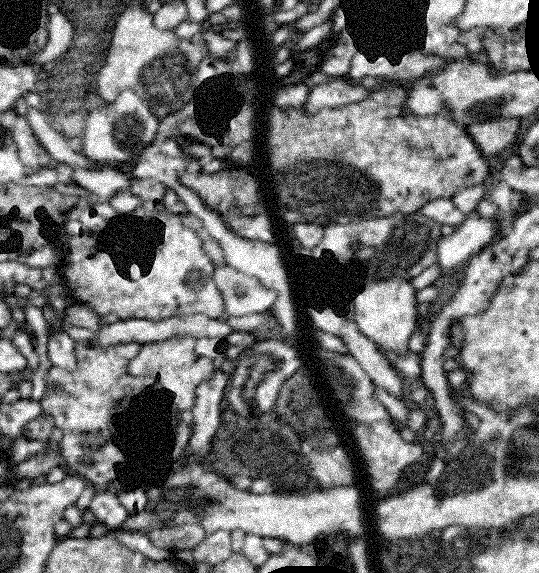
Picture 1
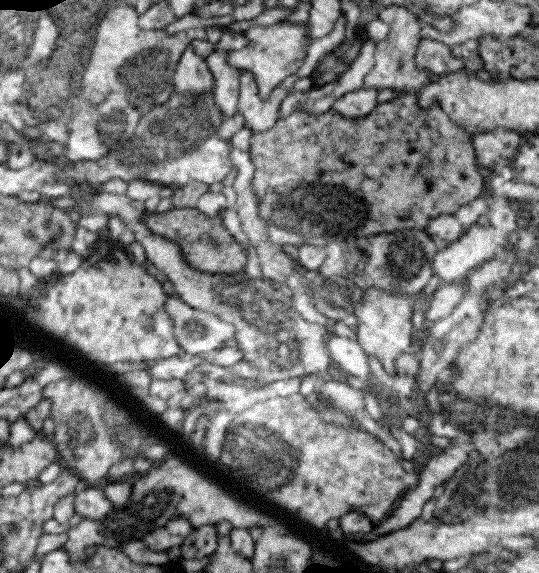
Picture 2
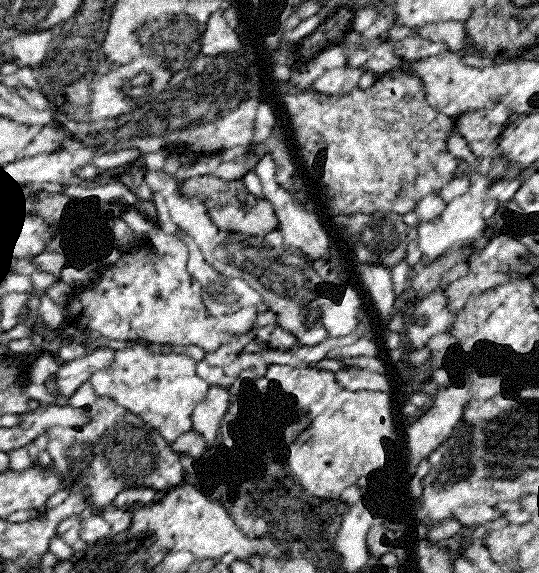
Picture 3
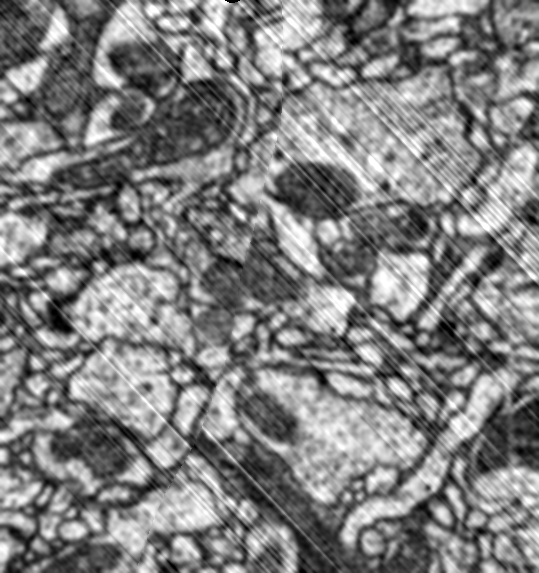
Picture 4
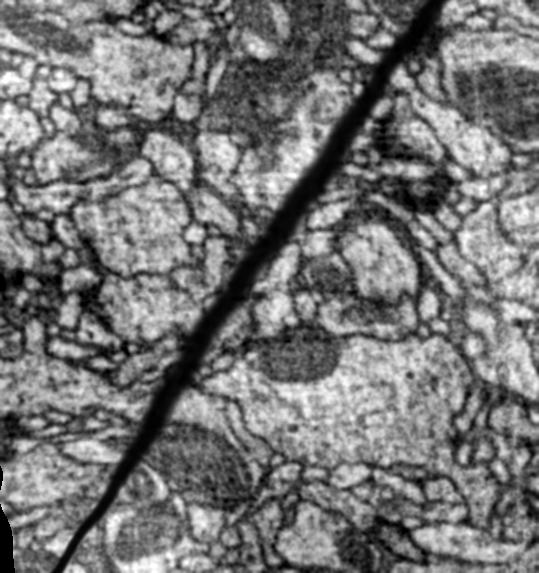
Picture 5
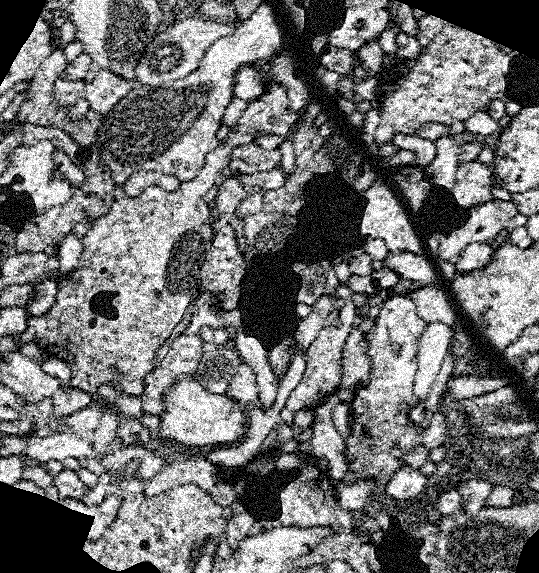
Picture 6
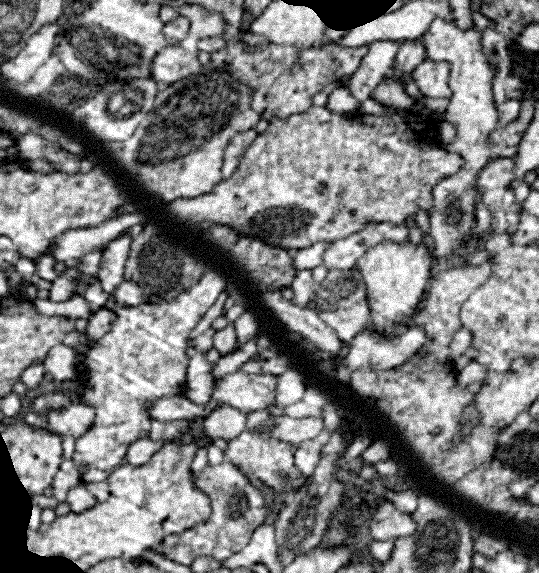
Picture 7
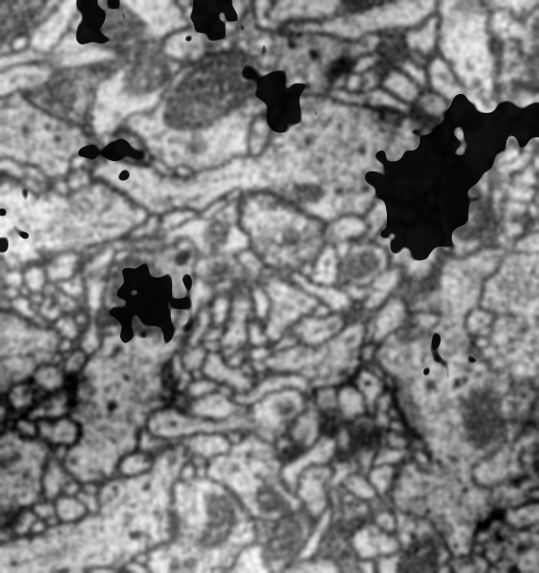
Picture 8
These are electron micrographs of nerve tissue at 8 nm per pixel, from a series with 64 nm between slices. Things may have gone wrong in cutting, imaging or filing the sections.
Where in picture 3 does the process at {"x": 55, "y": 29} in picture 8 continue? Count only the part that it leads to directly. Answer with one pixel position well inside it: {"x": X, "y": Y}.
{"x": 30, "y": 49}

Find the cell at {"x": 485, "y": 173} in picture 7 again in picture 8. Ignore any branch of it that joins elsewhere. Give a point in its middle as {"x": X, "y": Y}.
{"x": 513, "y": 160}

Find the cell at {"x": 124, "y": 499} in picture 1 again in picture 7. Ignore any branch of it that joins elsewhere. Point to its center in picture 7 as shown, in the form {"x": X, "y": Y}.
{"x": 100, "y": 489}

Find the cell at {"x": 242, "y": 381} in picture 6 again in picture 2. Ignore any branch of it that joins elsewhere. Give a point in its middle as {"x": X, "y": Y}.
{"x": 271, "y": 331}

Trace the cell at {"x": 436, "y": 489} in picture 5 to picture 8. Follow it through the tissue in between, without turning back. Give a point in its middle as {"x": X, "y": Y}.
{"x": 441, "y": 80}

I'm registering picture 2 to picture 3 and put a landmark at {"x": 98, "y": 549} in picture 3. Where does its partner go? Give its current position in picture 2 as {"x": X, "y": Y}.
{"x": 93, "y": 522}

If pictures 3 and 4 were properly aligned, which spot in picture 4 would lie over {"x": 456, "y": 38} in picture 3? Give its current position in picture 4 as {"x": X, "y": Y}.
{"x": 478, "y": 35}

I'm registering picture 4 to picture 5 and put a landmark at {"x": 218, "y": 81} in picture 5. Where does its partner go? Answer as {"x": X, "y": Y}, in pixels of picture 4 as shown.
{"x": 229, "y": 491}

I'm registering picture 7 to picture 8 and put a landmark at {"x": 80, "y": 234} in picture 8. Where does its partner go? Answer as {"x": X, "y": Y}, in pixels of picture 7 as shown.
{"x": 99, "y": 211}

